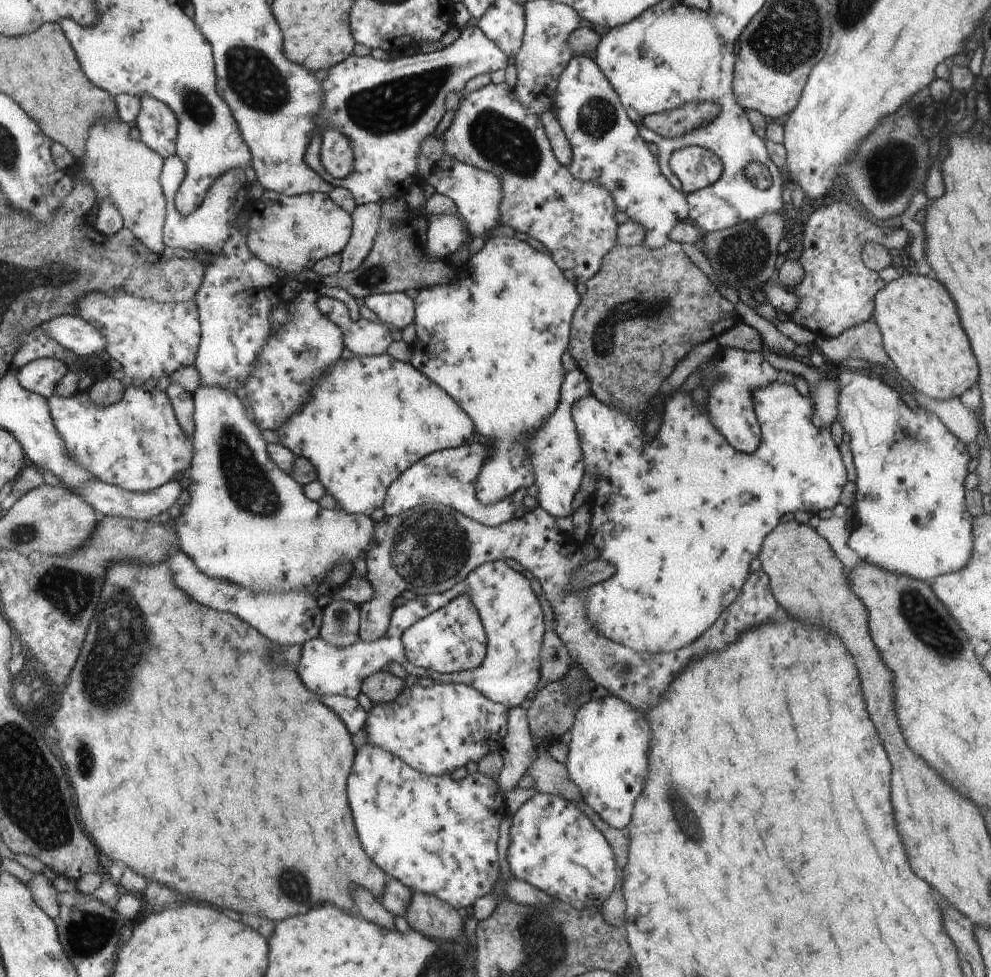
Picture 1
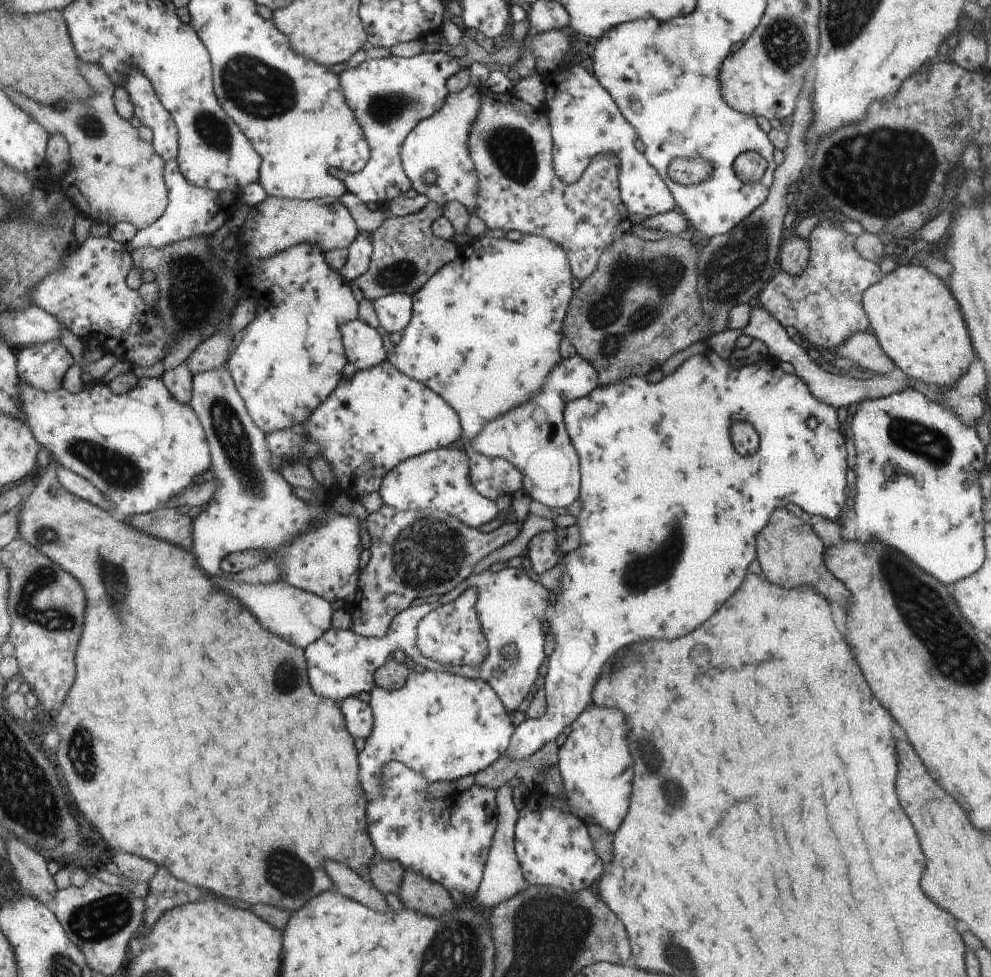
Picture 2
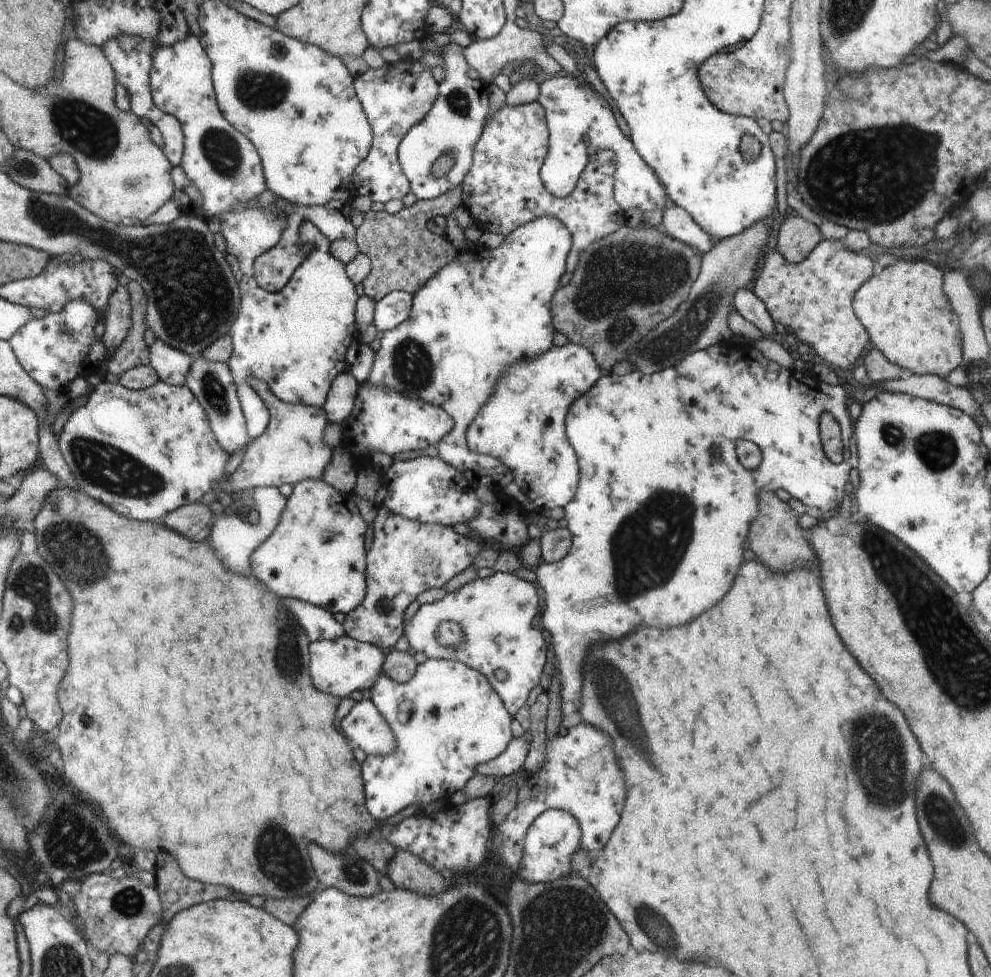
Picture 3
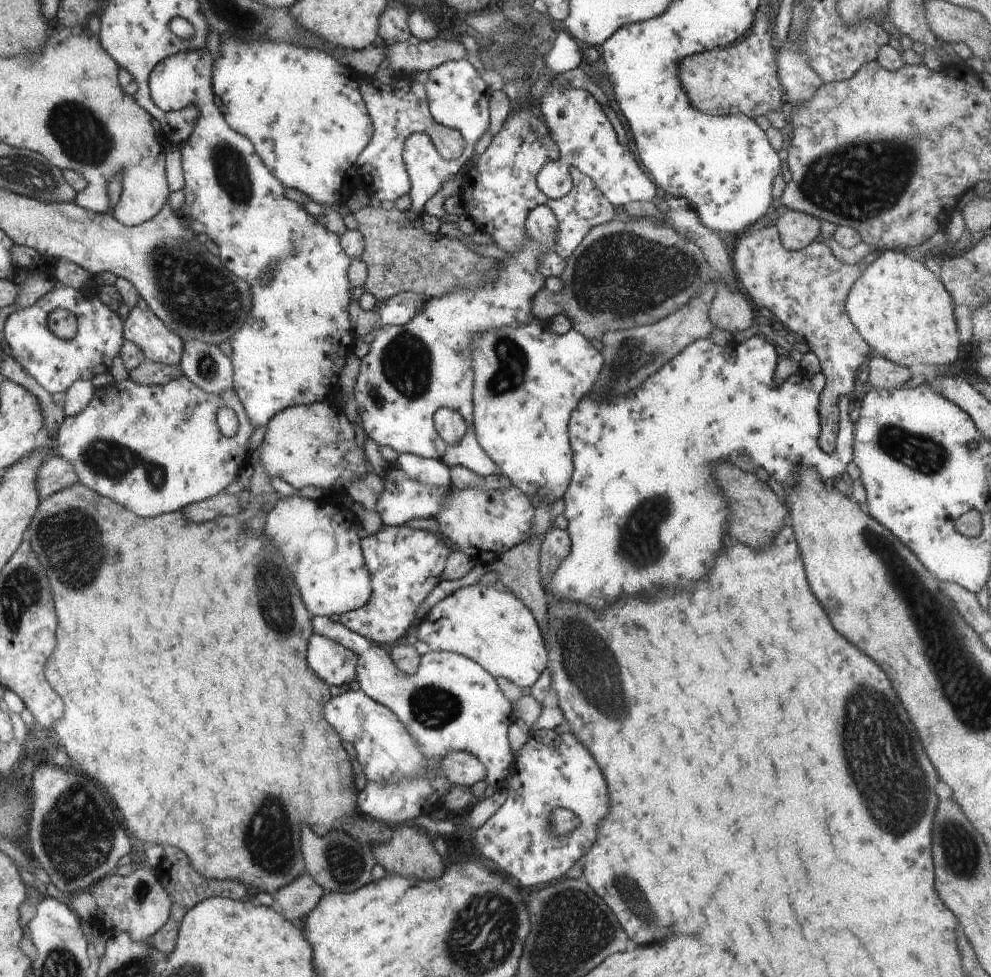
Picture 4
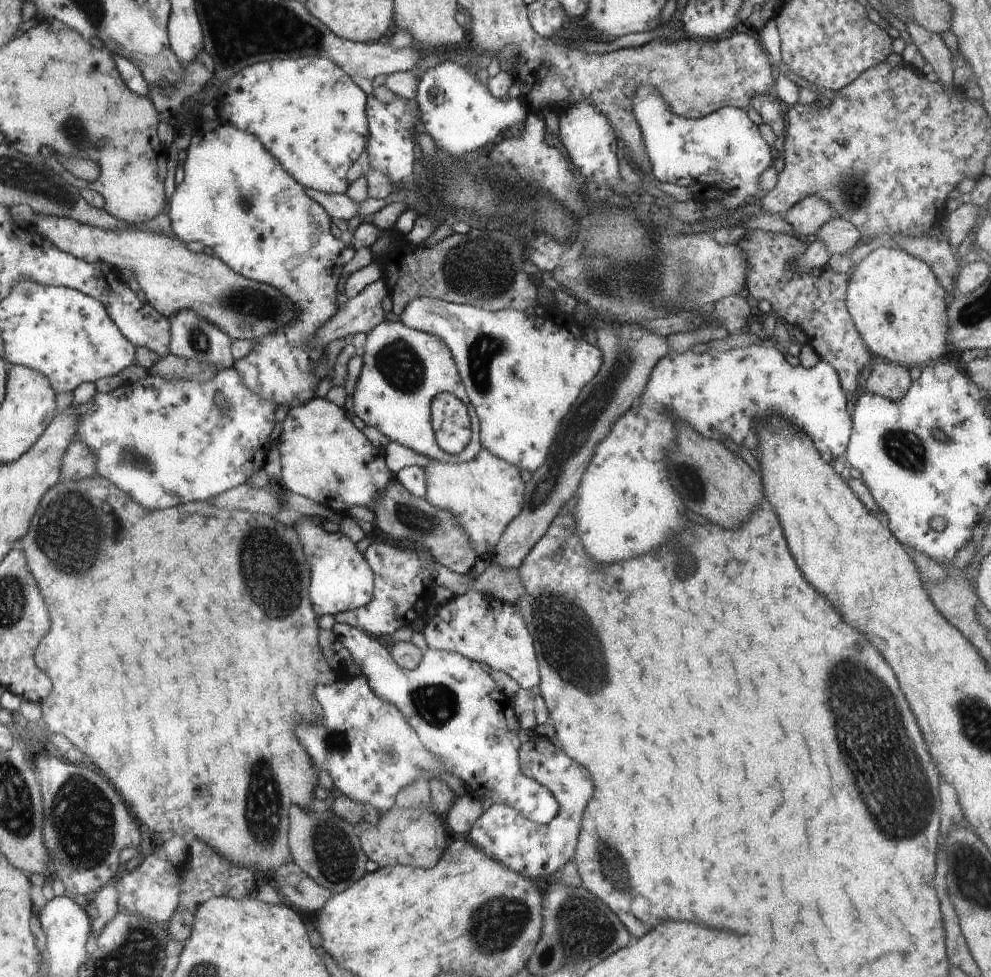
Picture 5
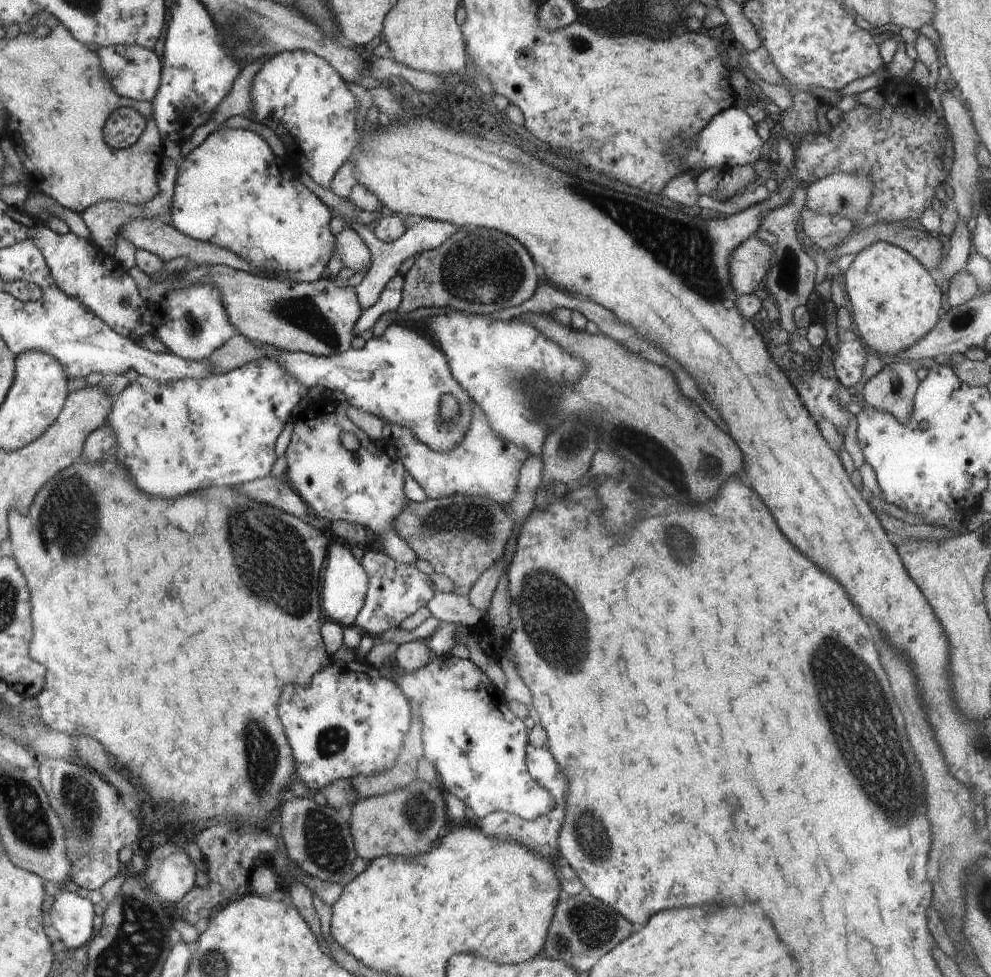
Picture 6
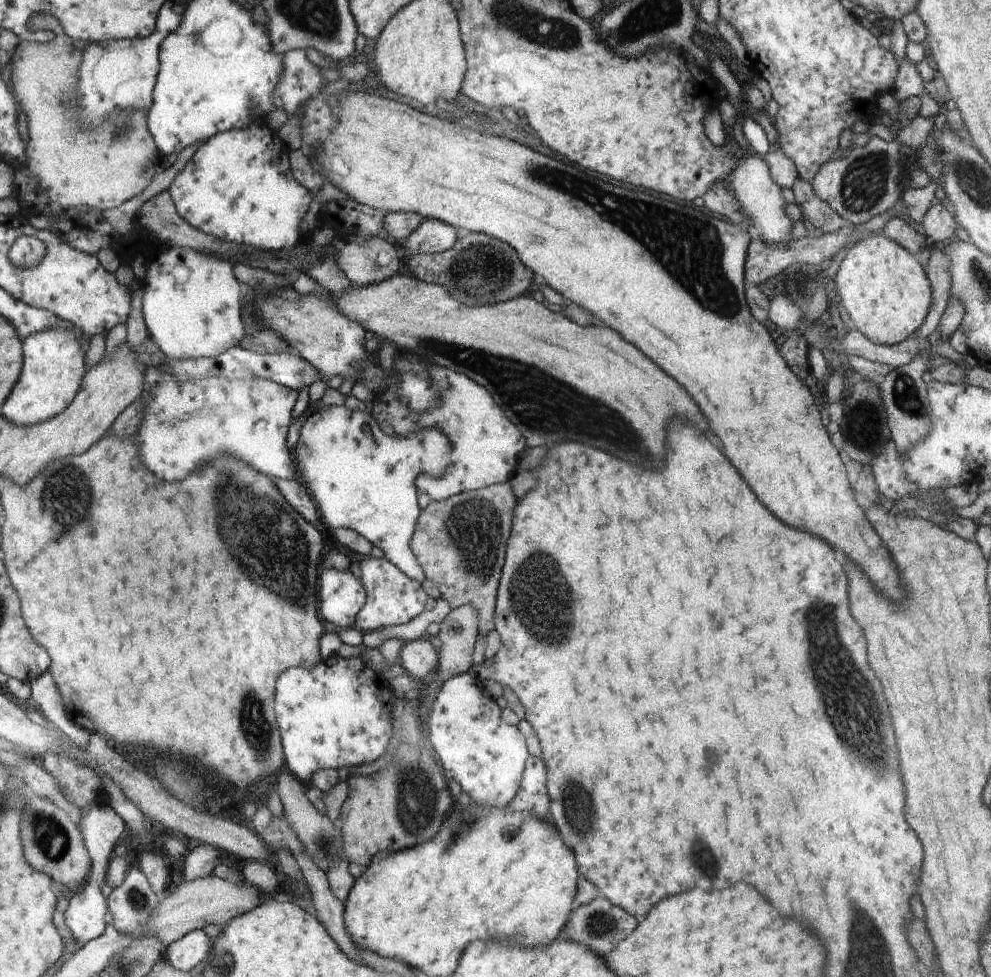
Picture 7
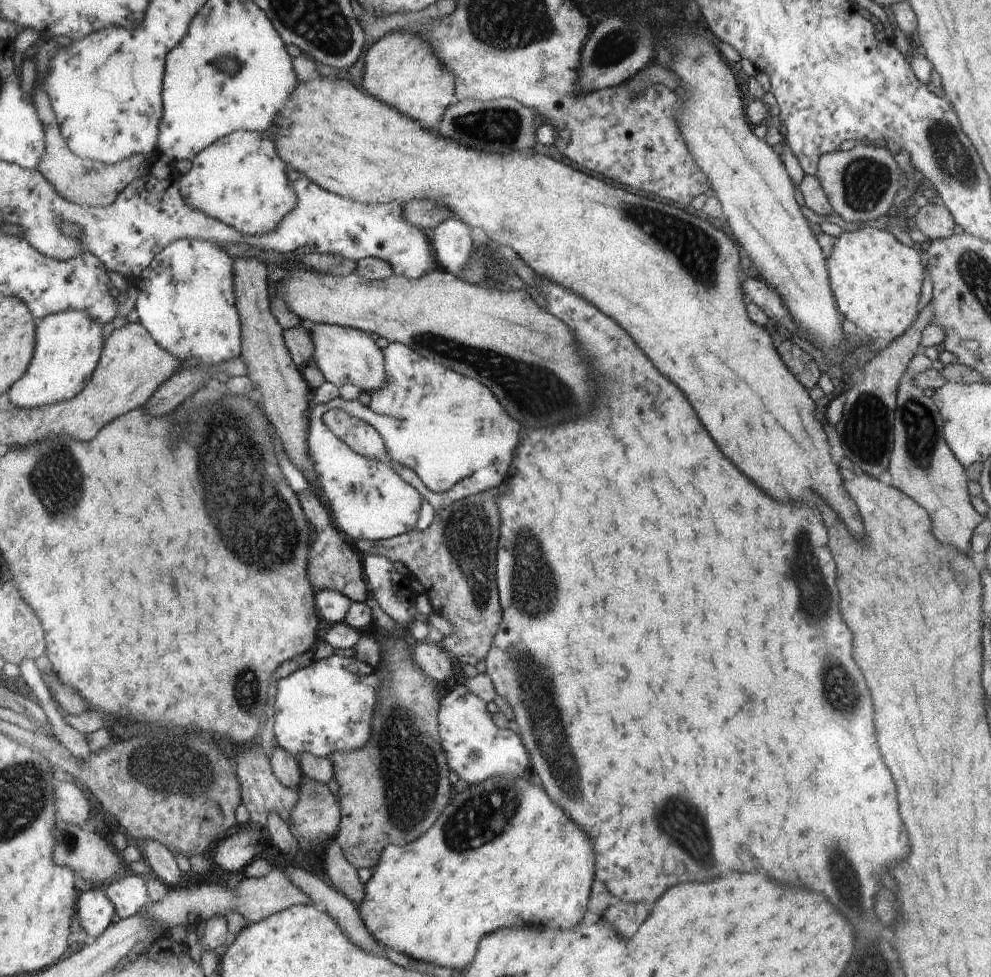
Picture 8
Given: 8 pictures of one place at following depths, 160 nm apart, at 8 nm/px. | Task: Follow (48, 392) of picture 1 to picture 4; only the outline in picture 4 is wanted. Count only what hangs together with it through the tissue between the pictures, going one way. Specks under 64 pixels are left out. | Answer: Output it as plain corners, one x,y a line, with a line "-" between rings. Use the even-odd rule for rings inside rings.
74,287
46,293
32,307
9,315
4,327
4,342
12,358
51,395
66,392
78,379
91,381
94,376
109,372
114,357
121,351
122,337
123,323
118,314
102,304
95,292
84,293
-
55,308
64,308
76,316
78,331
71,342
57,338
48,329
48,314

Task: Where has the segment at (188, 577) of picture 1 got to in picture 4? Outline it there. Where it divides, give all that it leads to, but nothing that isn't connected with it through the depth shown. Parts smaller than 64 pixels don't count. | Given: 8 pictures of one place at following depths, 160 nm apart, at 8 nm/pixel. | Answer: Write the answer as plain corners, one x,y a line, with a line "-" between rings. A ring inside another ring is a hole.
313,616
311,625
313,634
325,636
358,655
356,672
361,691
396,714
426,759
441,759
452,751
472,753
486,767
486,782
490,786
496,785
497,788
505,787
506,778
513,771
515,760
515,754
509,745
508,729
517,716
498,687
496,679
480,664
458,653
430,652
421,656
416,674
408,676
396,668
388,650
346,628
335,618
-
438,777
431,785
418,784
416,781
400,781
396,786
394,783
386,783
385,786
381,787
377,782
368,781
365,788
357,794
357,807
363,816
369,816
382,824
400,826
423,814
432,815
444,807
442,802
452,784
444,777

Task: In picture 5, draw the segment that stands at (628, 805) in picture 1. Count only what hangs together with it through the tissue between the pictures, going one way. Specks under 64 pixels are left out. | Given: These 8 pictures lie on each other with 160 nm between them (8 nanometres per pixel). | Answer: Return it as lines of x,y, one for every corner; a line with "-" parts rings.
532,732
526,742
521,742
518,754
522,774
548,788
559,804
558,814
548,824
537,825
516,809
494,803
483,812
466,836
470,836
470,842
474,846
515,873
529,879
546,878
558,872
575,855
582,817
588,800
594,794
594,784
592,776
588,776
588,770
584,766
578,766
578,762
574,762
561,749
558,740
552,741

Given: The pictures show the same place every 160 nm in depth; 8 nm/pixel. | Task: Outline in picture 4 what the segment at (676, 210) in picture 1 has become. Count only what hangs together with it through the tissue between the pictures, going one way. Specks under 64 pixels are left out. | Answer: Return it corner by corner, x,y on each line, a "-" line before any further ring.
550,82
543,88
539,104
552,140
559,150
558,159
544,164
536,174
536,185
546,197
559,199
573,189
571,169
587,174
617,209
628,202
652,202
658,196
658,186
640,169
630,149
620,144
602,107
586,89
558,90

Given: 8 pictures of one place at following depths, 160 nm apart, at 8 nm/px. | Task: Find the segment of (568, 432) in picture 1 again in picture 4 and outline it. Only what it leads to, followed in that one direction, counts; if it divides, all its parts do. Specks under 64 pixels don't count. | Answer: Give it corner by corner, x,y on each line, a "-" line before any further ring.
532,318
529,323
518,328
505,327
504,329
494,331
492,334
482,334
480,338
474,340
473,350
473,423
475,426
475,435
483,451
502,469
504,475
508,476
514,487
523,490
533,501
547,497
550,503
563,498
567,491
574,472
573,448
571,447
568,434
569,420
572,411
578,406
580,399
591,392
600,370
604,366
603,354
598,351
592,343
574,329
570,329
561,337
555,336
551,331
549,324
541,319

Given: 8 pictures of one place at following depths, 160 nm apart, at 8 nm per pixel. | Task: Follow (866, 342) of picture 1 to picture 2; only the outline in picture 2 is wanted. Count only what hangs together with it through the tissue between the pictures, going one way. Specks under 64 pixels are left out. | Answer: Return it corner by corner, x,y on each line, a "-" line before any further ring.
871,331
854,333
843,344
831,351
831,356
850,358
859,368
868,368
880,375
899,374
897,366
886,356
878,339

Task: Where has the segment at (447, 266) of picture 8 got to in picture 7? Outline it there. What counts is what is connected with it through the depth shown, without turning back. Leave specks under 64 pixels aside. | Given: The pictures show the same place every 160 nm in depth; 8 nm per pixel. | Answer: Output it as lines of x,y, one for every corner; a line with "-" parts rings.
424,219
407,237
401,256
433,255
447,251
461,232
436,219

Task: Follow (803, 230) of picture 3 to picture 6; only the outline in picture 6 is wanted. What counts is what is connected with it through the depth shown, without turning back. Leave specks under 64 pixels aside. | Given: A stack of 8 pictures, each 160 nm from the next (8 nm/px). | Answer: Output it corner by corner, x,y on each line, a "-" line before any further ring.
835,174
814,181
808,188
805,207
817,215
846,218
867,212
873,181
863,175

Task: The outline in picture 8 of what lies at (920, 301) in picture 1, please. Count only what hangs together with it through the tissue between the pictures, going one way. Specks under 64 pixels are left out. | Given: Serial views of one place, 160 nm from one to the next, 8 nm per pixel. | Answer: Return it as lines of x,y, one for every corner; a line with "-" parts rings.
866,227
849,233
843,231
843,233
836,238
830,258
827,259
830,288
833,292
838,310
845,319
850,320
852,324
856,324
862,335
870,336
874,342
889,344
910,328
910,325
915,321
915,318
919,313
918,302
920,302
920,288
922,288
922,280
924,279
925,270
923,259
924,257
919,247
911,248
910,246
900,243
890,230
887,230
884,227
878,229

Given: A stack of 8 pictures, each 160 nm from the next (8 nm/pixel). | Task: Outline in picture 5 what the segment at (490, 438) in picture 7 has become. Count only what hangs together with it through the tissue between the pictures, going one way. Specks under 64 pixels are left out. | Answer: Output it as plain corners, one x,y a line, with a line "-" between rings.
482,449
467,463
455,465
433,460
424,468
427,480
426,500
443,511
448,511
469,536
470,548
480,559
492,560
496,547
506,530
506,527
522,512
525,499
525,483
519,470
508,462
496,458
489,450

